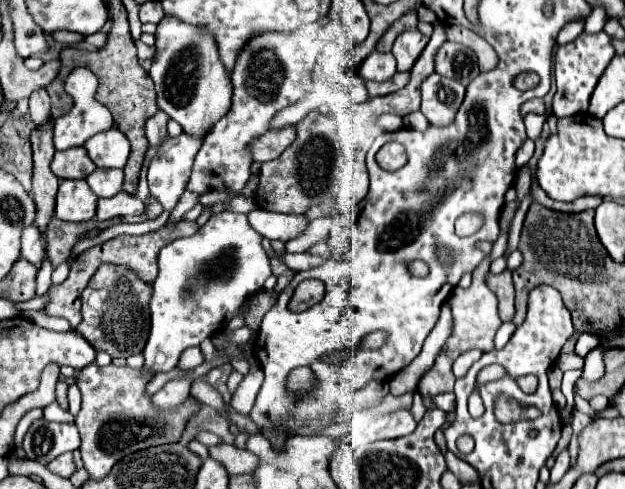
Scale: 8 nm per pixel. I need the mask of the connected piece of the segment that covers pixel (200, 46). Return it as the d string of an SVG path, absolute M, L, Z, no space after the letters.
M170 17L162 19L156 31L156 55L152 59L150 79L156 87L158 109L178 121L186 133L206 135L230 109L232 81L218 59L216 41L212 41L206 29L196 29Z

